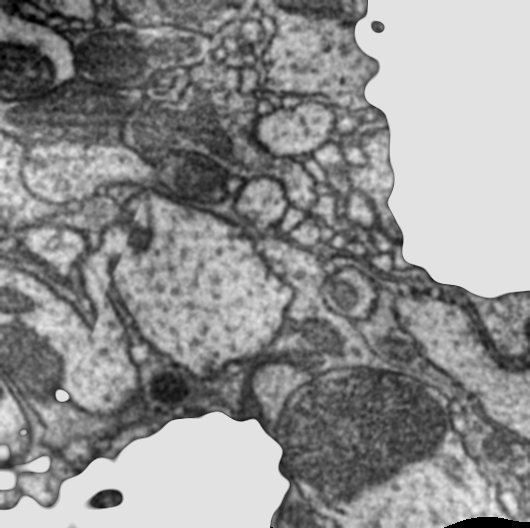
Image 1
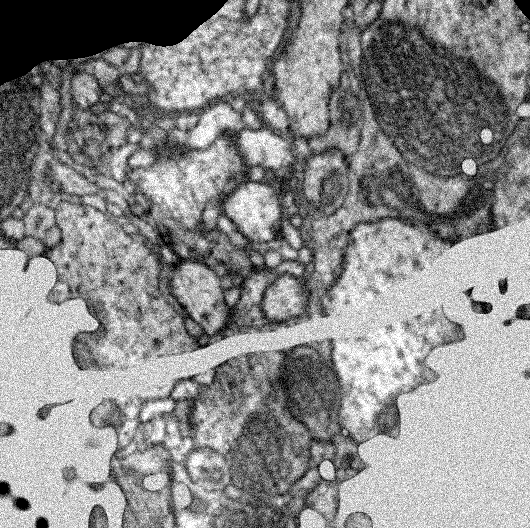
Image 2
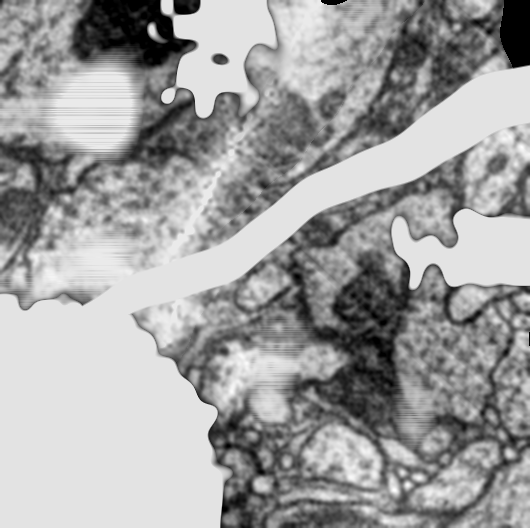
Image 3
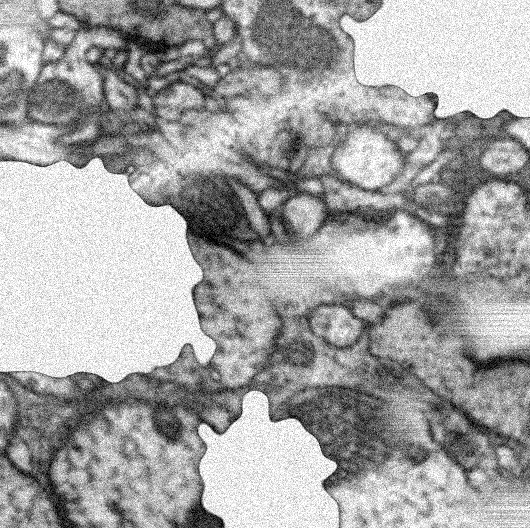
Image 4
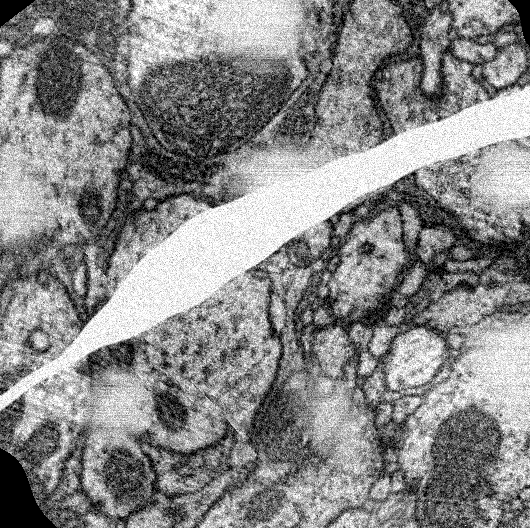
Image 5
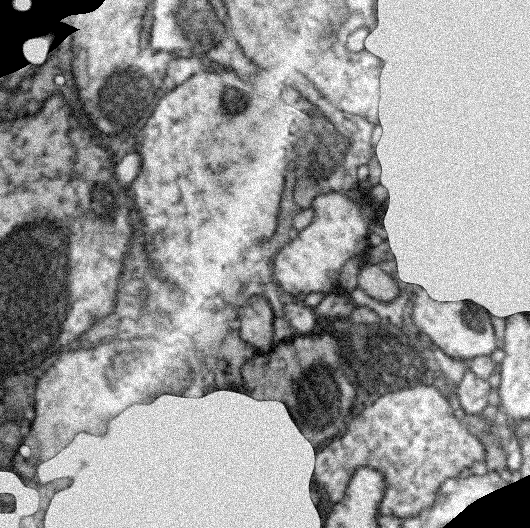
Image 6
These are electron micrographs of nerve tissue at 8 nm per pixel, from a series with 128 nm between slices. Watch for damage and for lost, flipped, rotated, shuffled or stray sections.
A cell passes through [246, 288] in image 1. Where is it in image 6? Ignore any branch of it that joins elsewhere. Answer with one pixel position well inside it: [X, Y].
[214, 155]

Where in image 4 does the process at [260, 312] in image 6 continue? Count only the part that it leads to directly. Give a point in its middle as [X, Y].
[334, 323]

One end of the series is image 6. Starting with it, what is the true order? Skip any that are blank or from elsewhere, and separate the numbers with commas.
6, 3, 4, 5, 2, 1

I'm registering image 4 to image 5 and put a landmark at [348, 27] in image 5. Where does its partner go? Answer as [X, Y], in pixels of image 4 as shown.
[495, 427]

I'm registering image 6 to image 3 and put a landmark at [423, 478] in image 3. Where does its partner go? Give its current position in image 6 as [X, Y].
[499, 374]

